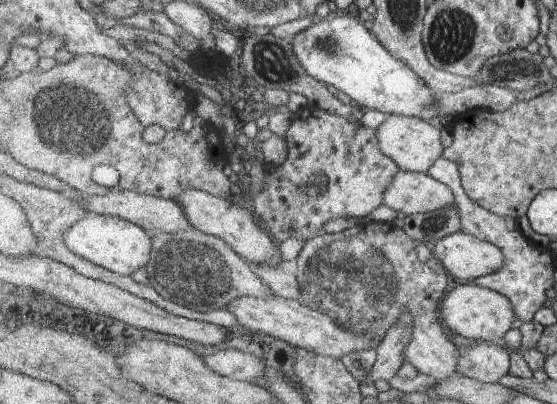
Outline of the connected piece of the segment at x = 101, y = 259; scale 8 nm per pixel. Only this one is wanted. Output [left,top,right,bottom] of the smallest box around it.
[65,213,153,276]

